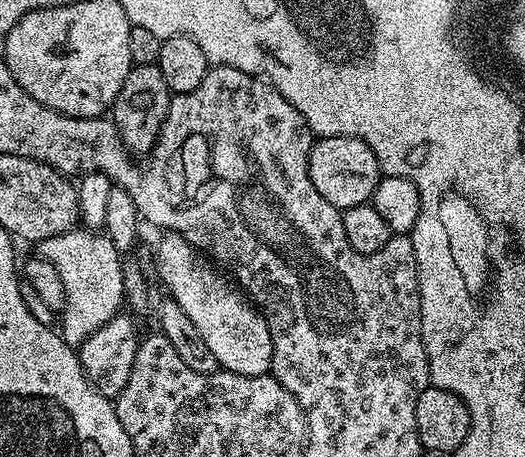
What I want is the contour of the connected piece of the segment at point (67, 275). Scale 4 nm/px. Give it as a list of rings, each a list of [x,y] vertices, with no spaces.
[[[76,226],[65,234],[38,241],[38,255],[44,260],[51,260],[65,282],[65,306],[61,313],[63,341],[72,346],[83,343],[89,334],[93,334],[109,318],[120,315],[124,307],[123,266],[121,254],[105,234]]]

